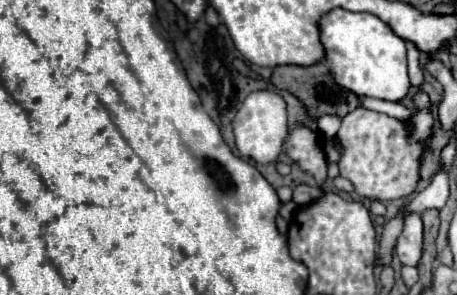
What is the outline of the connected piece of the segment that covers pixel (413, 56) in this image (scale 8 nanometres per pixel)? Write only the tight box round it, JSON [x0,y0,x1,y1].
[406,41,422,87]

